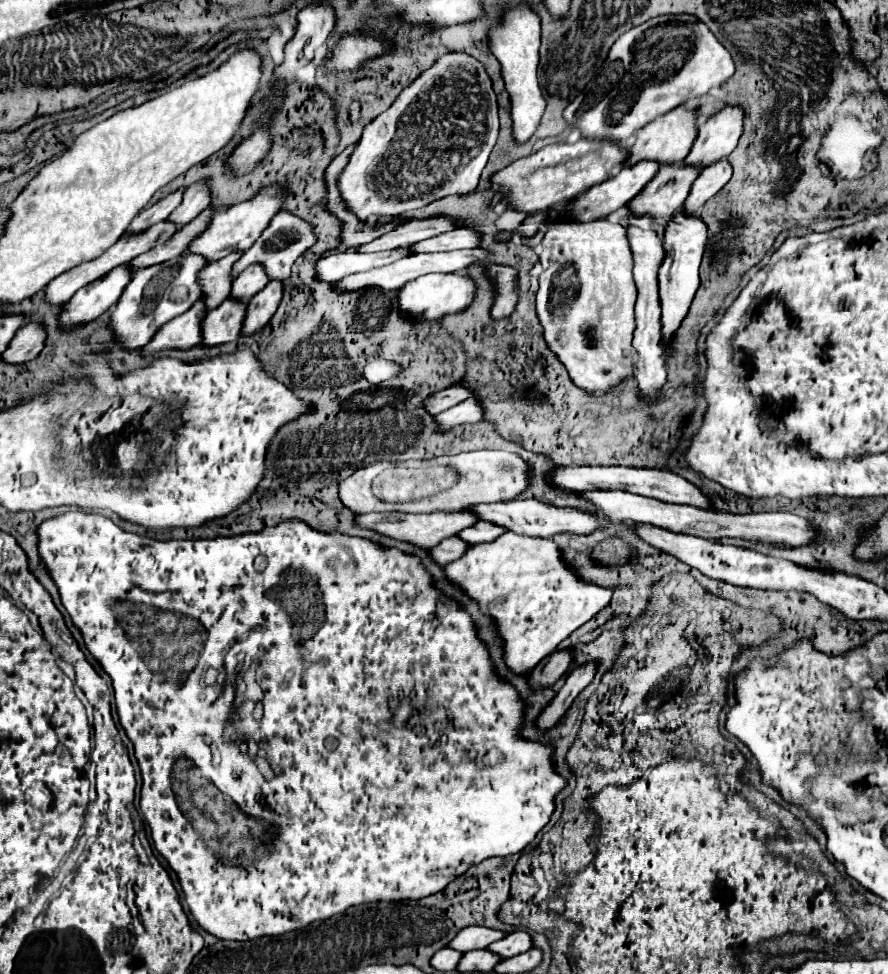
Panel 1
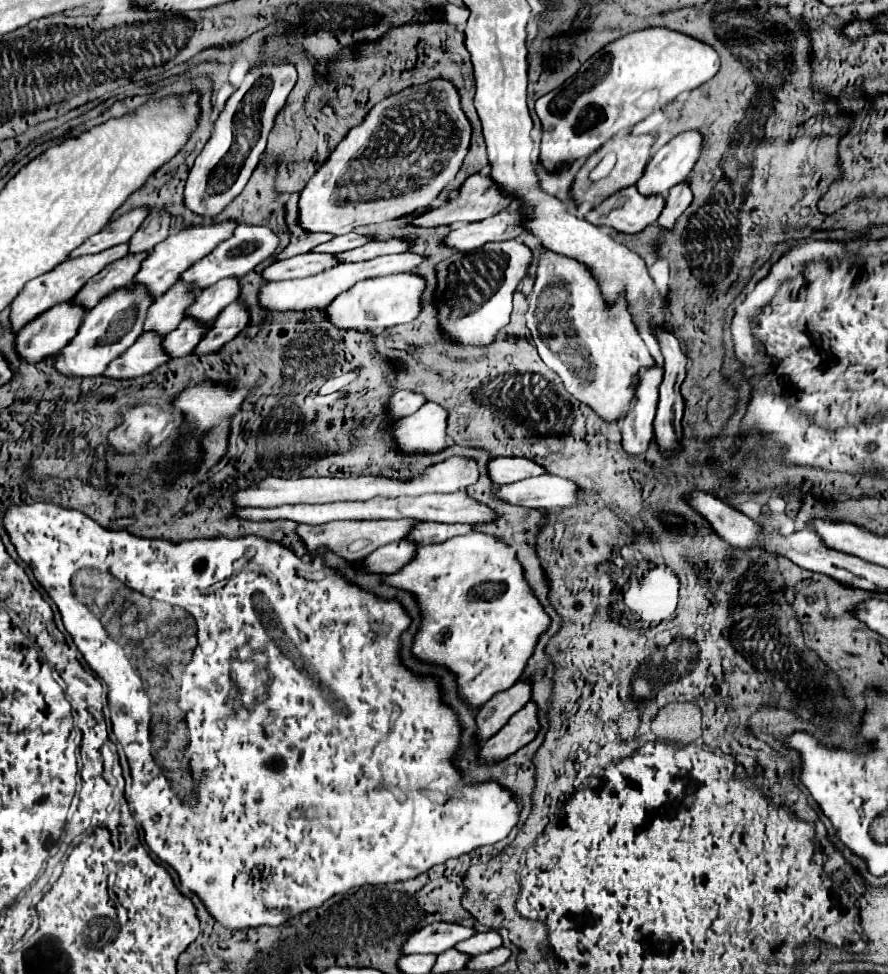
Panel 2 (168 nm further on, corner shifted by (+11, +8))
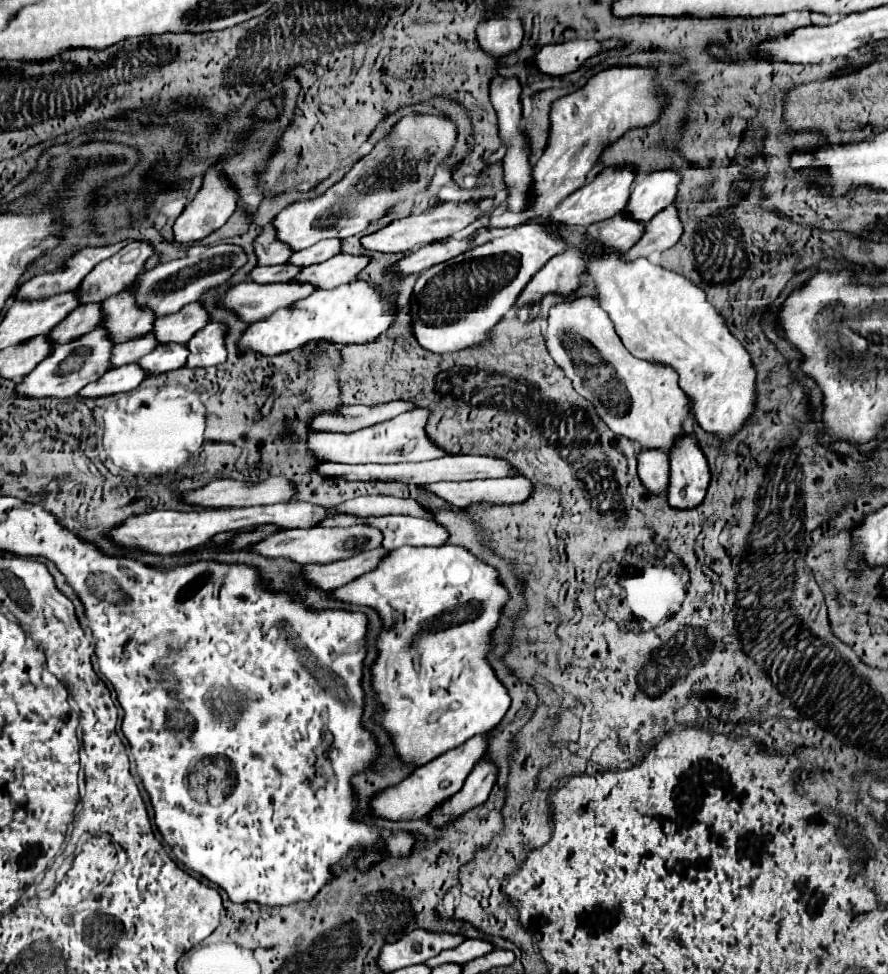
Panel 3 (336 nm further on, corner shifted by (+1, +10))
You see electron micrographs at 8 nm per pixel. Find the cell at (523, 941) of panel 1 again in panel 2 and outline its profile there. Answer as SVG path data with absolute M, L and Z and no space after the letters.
M489 930L489 932L483 932L483 934L475 934L469 940L463 940L461 944L455 944L455 948L459 952L465 952L467 956L477 956L477 954L483 954L483 952L491 952L491 950L499 948L501 944L503 944L501 936L495 930Z

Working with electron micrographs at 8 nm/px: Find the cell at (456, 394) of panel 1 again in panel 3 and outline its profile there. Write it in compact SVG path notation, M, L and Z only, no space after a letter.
M393 400L375 406L343 406L337 412L323 412L315 416L311 430L325 430L325 432L355 432L385 420L395 418L401 412L417 408L409 400Z

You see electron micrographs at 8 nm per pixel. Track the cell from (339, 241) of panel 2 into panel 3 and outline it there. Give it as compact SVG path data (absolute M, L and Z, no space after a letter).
M327 238L321 240L317 244L313 244L311 248L299 250L289 258L289 264L297 264L297 266L311 266L311 264L319 264L325 262L327 258L335 256L341 252L341 240L339 238Z

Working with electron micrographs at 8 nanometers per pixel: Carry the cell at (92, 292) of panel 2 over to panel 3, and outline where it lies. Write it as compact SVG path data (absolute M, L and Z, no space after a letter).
M79 304L63 322L59 322L59 326L55 326L55 330L51 332L51 340L57 340L57 344L71 342L95 330L101 322L101 316L101 304Z

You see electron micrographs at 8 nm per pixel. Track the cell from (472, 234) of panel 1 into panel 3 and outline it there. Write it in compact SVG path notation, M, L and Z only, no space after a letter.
M337 254L321 264L313 264L303 268L295 282L315 282L317 288L335 288L339 284L351 282L367 264L369 256L353 256L353 254Z

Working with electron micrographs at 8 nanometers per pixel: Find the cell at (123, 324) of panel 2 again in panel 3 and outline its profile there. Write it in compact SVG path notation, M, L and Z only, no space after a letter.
M95 328L67 344L59 344L53 348L53 352L47 356L45 362L41 362L31 374L27 374L19 386L17 394L33 396L33 398L43 398L43 396L55 396L55 398L67 398L77 394L83 386L89 382L95 382L101 378L105 372L111 370L111 358L113 358L113 346L115 342L107 334L105 328Z

